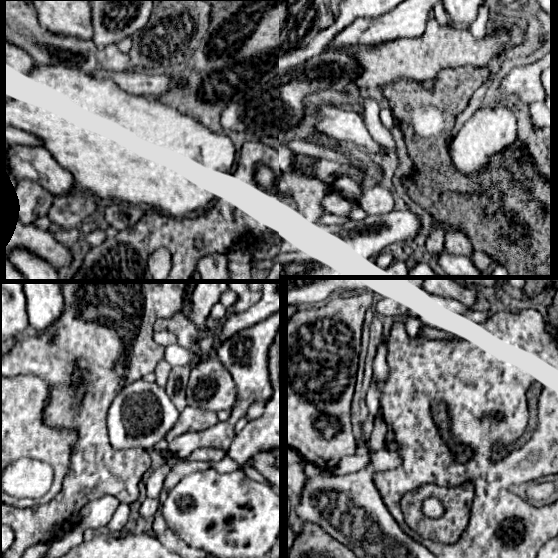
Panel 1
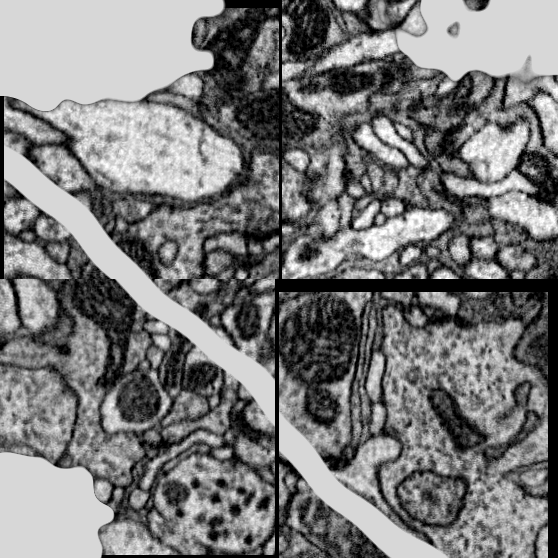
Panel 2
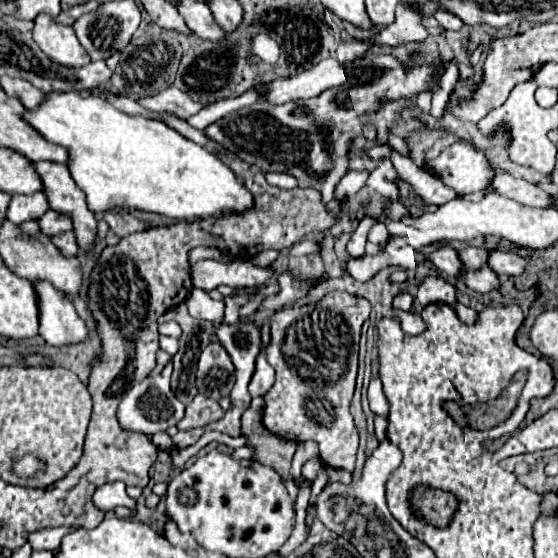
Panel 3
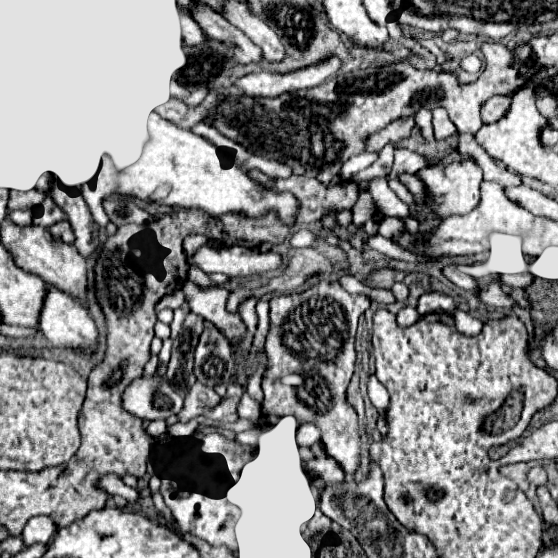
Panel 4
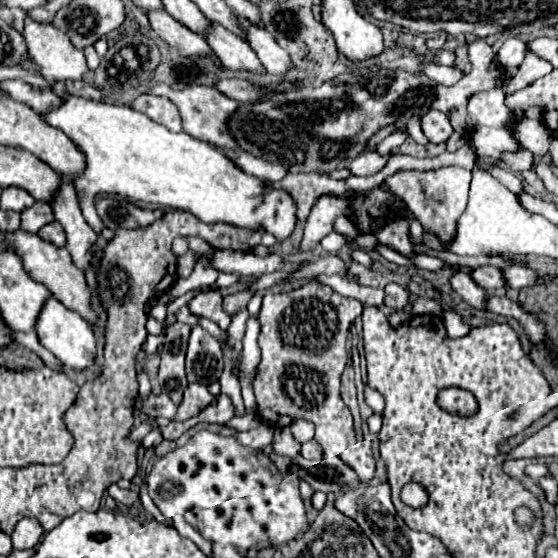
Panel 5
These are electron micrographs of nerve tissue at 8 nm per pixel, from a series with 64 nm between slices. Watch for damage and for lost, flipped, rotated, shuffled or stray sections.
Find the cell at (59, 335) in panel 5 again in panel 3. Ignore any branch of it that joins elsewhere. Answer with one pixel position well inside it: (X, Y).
(60, 323)

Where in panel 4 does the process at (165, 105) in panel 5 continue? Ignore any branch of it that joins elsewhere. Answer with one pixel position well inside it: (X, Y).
(172, 110)

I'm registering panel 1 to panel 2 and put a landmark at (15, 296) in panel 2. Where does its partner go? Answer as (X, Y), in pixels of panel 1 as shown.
(27, 298)

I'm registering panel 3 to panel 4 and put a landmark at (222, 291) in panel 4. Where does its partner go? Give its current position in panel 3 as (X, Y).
(225, 301)

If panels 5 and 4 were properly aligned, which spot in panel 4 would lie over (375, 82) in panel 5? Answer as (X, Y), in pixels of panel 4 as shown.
(383, 80)

